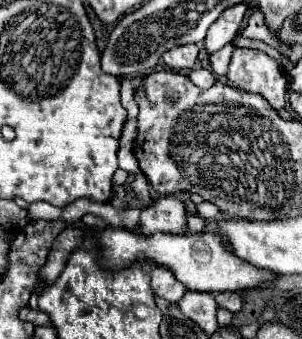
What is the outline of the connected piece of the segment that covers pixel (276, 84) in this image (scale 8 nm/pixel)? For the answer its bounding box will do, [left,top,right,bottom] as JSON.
[226,49,286,109]

